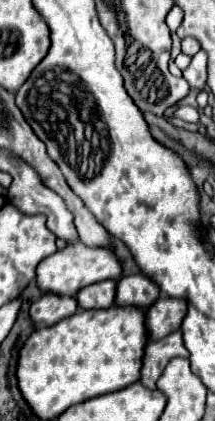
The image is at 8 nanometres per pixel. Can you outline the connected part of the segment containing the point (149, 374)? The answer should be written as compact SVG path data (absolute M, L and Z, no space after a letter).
M181 329L169 333L161 341L151 341L145 347L145 359L143 359L143 369L141 369L141 383L149 389L155 387L157 379L161 377L163 369L173 357L189 357L189 351L185 349L183 343L183 333Z

